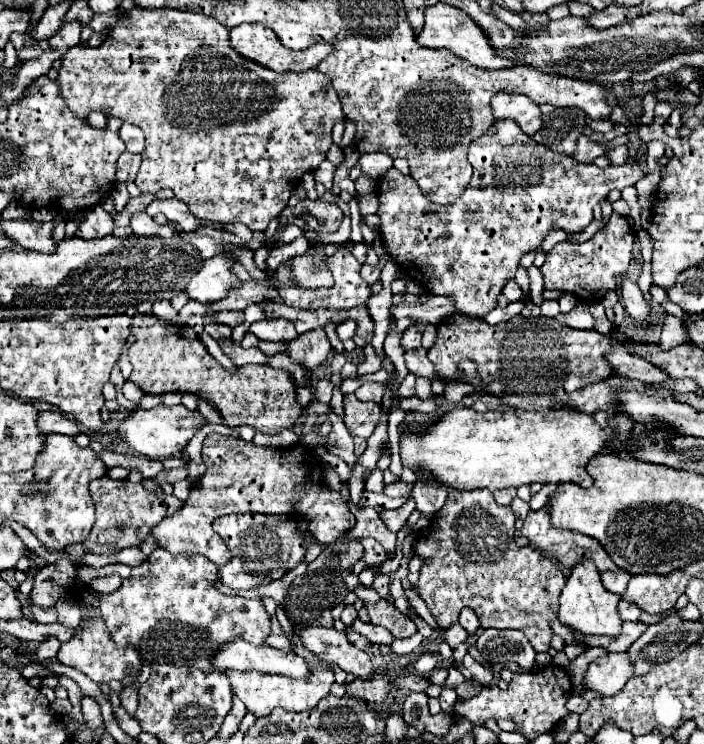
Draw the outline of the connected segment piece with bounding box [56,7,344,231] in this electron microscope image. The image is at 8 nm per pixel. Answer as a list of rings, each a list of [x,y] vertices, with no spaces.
[[[132,9],[122,15],[122,19],[108,31],[104,43],[96,49],[87,45],[76,45],[68,53],[62,55],[62,67],[58,71],[56,79],[60,87],[60,95],[64,97],[64,103],[72,113],[80,119],[86,119],[92,111],[104,111],[108,109],[110,117],[118,117],[120,121],[128,121],[132,125],[138,125],[146,135],[146,149],[142,151],[142,165],[136,175],[136,187],[142,193],[156,193],[164,187],[172,189],[176,199],[184,201],[190,207],[190,213],[198,219],[206,221],[220,221],[220,223],[244,223],[252,231],[266,231],[270,219],[278,217],[282,209],[288,205],[288,199],[292,191],[300,185],[300,179],[304,173],[318,169],[318,165],[326,159],[326,153],[332,145],[332,127],[336,121],[344,119],[344,111],[340,105],[340,97],[332,89],[332,83],[320,69],[308,69],[302,73],[276,73],[272,69],[264,69],[256,61],[248,61],[246,57],[240,57],[228,41],[228,29],[220,25],[214,17],[202,15],[202,13],[190,13],[190,11],[178,11],[178,9]]]

